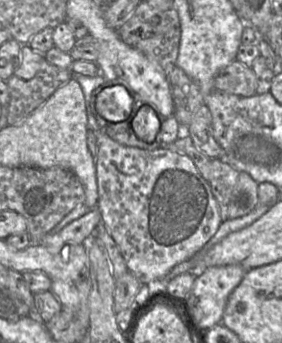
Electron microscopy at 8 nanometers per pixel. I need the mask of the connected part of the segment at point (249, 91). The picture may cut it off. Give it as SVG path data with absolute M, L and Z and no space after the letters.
M237 60L215 75L214 87L218 91L241 97L251 97L257 94L257 80L254 71Z

